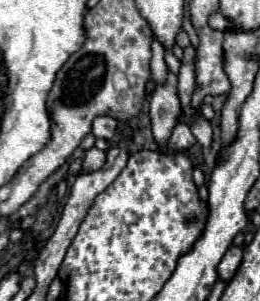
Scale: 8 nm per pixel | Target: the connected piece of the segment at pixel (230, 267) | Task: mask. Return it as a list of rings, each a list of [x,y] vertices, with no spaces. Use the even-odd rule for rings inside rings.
[[[232,246],[232,248],[224,254],[222,262],[218,264],[218,274],[220,274],[222,280],[228,282],[228,280],[236,274],[238,266],[242,264],[242,254],[244,254],[244,246]]]

